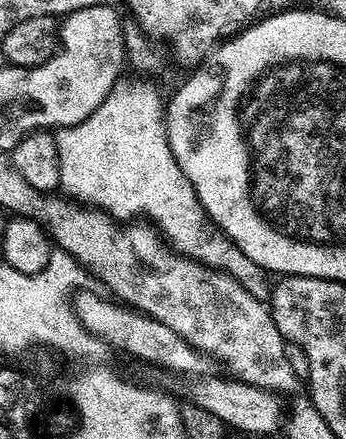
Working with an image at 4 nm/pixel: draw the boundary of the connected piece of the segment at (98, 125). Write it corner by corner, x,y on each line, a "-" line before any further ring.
116,84
109,96
105,96
103,103
81,124
64,126
55,134
62,193
68,199
87,208
100,210
115,220
139,220
142,219
139,218
142,214
148,214
152,218
150,221
161,231
162,237
172,247
177,248
178,253
194,258
210,270
219,270
222,274
233,276
241,284
241,288
249,292
249,296
270,303
273,282
268,271
262,270
253,260
249,260
249,256
245,256
245,252
241,252
241,248
237,248
234,242
211,222
203,205
199,203
194,188
181,172
175,160
175,153
167,143
164,99
159,99
158,92
147,86
123,85

